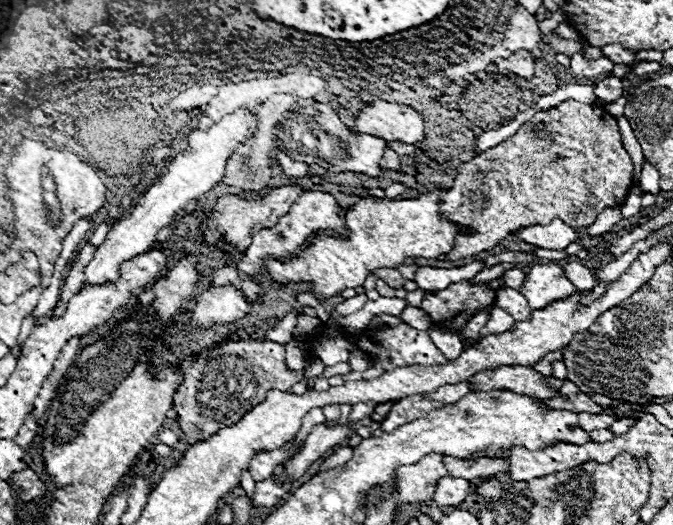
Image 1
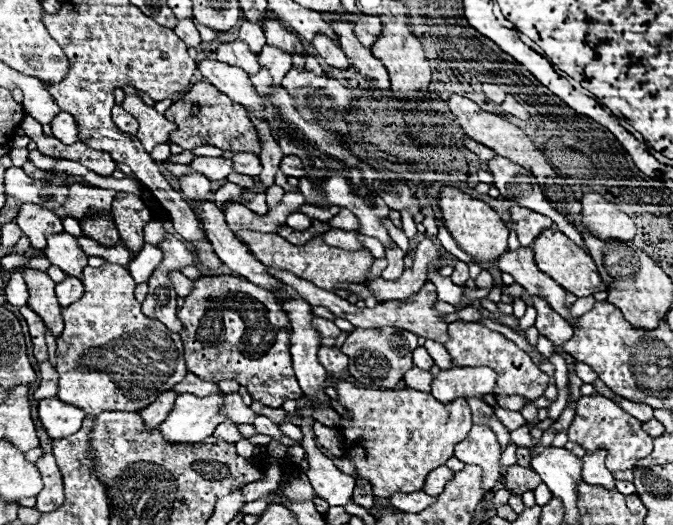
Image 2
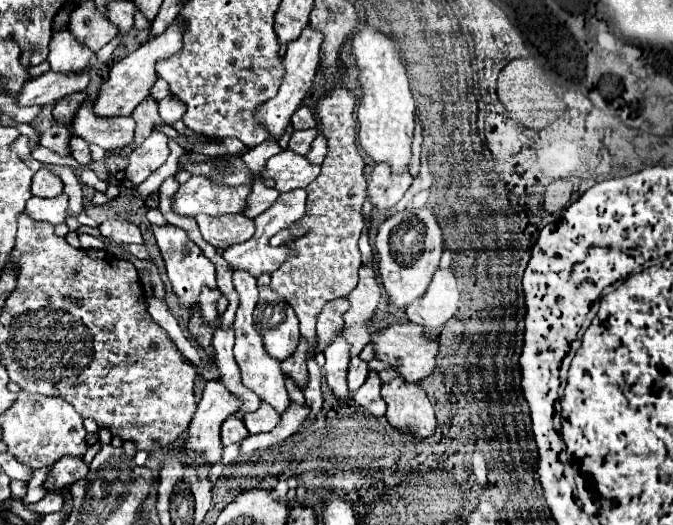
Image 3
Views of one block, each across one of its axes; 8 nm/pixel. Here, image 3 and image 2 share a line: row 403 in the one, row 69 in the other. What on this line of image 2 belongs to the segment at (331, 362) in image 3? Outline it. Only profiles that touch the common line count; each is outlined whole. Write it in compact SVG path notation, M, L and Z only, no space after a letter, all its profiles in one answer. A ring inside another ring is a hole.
M316 36L314 40L312 40L312 46L318 50L318 54L326 60L326 64L330 64L330 66L334 66L334 68L338 68L338 70L346 70L348 68L348 58L346 58L346 54L340 50L340 44L336 44L336 42L332 42L330 38L326 38L326 36Z

